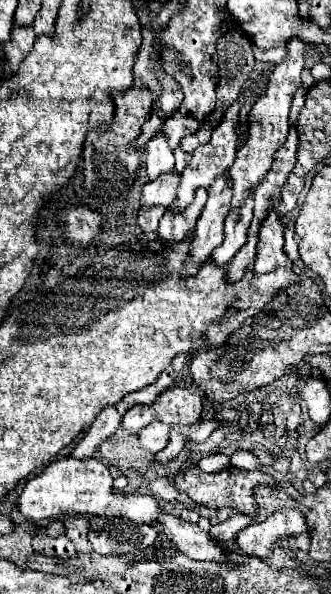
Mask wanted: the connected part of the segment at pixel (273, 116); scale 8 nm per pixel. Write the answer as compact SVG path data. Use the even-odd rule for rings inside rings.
M292 36L286 44L286 58L274 66L274 70L270 72L270 82L268 82L268 90L266 90L266 96L260 98L254 106L252 106L252 112L250 112L250 134L248 134L248 140L246 144L238 150L236 154L236 162L230 166L228 174L232 176L234 180L234 186L232 186L232 210L240 208L250 192L264 180L264 176L268 174L268 170L272 168L272 162L274 162L274 156L276 156L276 150L284 144L284 138L288 136L288 112L290 112L290 102L292 102L292 96L294 92L298 90L298 86L302 84L300 82L300 72L304 68L304 60L306 60L306 44Z

